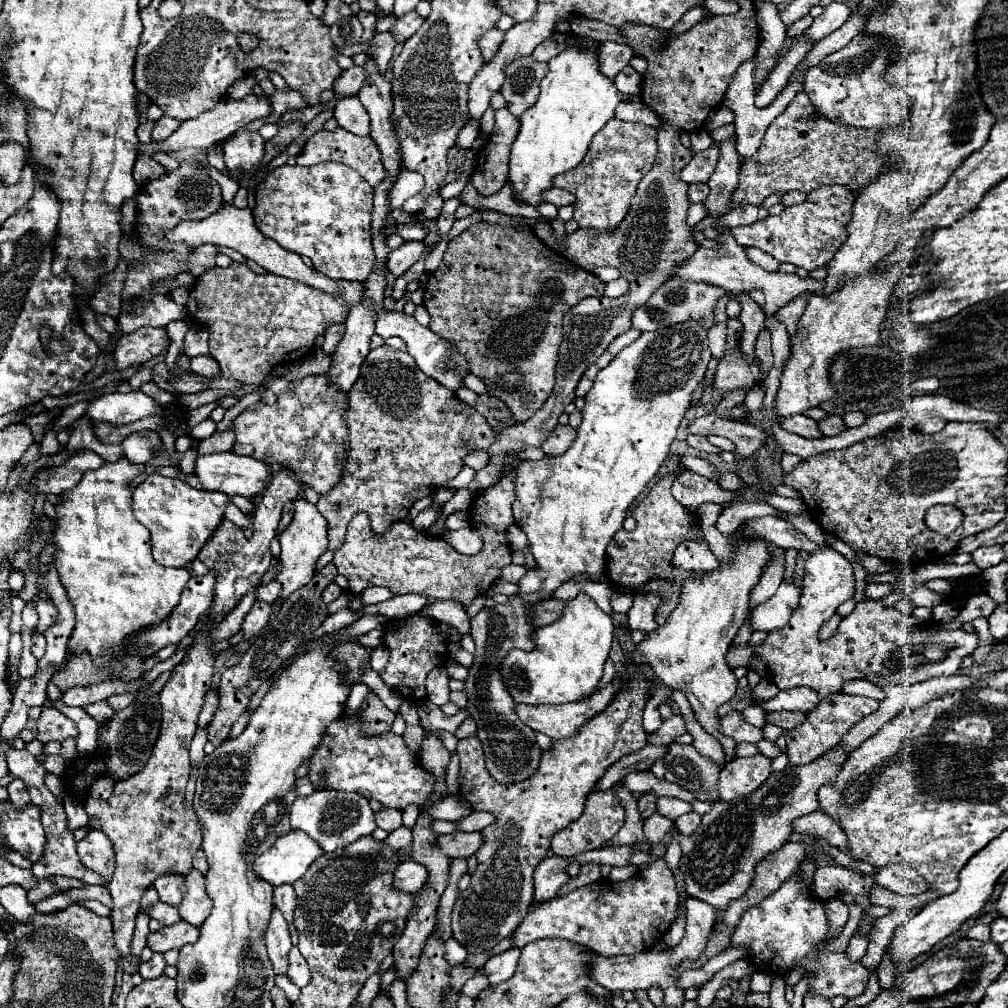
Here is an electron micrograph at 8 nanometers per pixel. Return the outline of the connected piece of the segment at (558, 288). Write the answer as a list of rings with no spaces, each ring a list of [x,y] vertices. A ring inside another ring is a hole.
[[[477,223],[447,243],[441,265],[429,275],[425,285],[423,305],[431,315],[429,327],[469,359],[473,375],[483,379],[489,393],[505,401],[513,417],[521,423],[539,411],[553,391],[557,355],[563,339],[563,315],[581,299],[603,295],[603,287],[605,283],[599,277],[557,255],[533,231]]]

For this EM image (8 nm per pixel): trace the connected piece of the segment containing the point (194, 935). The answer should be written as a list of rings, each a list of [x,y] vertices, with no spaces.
[[[179,921],[171,927],[161,927],[155,933],[147,935],[147,947],[157,953],[165,953],[169,949],[181,949],[187,943],[195,943],[199,939],[199,929]]]

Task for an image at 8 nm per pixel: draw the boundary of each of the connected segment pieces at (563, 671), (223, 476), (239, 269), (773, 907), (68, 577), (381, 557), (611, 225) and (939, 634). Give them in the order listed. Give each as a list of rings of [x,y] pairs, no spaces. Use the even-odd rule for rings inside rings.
[[[581,593],[575,599],[567,601],[567,607],[565,607],[563,617],[559,621],[555,621],[553,625],[547,625],[547,627],[539,627],[539,635],[535,635],[537,649],[533,649],[533,651],[521,651],[521,649],[509,651],[509,655],[505,657],[503,667],[499,669],[499,672],[505,681],[505,687],[509,689],[511,697],[517,703],[559,705],[559,703],[569,703],[569,701],[581,701],[581,699],[595,693],[595,689],[603,677],[603,663],[609,657],[611,641],[613,641],[613,623],[609,619],[609,615],[605,615],[595,605],[595,601],[591,597]]]
[[[233,451],[197,457],[195,469],[197,469],[195,475],[199,477],[199,481],[201,481],[201,485],[205,489],[209,489],[209,491],[221,491],[221,493],[225,493],[229,497],[241,495],[241,497],[247,497],[247,499],[253,499],[255,495],[261,495],[265,491],[265,485],[269,485],[271,477],[273,477],[267,463],[257,461],[253,457],[233,455]]]
[[[231,263],[227,269],[213,267],[197,279],[197,287],[191,289],[191,297],[187,301],[187,313],[195,325],[201,325],[209,331],[209,351],[221,365],[223,377],[239,379],[249,385],[261,385],[273,367],[301,361],[313,349],[315,339],[325,333],[327,325],[345,323],[349,307],[345,307],[337,295],[313,289],[305,283],[271,273],[257,275],[245,263]]]
[[[799,871],[785,881],[773,895],[751,907],[733,933],[733,945],[745,945],[751,949],[751,963],[757,971],[765,971],[773,977],[787,975],[793,967],[805,967],[811,973],[811,987],[815,995],[833,999],[843,995],[847,999],[859,997],[865,991],[869,973],[861,963],[851,963],[845,953],[823,953],[827,945],[827,917],[821,899],[813,899],[811,893],[803,895],[799,885]]]
[[[119,459],[117,463],[105,463],[99,471],[87,471],[77,487],[61,495],[63,503],[57,505],[59,521],[57,521],[57,531],[53,537],[53,541],[59,547],[55,567],[77,615],[75,629],[69,639],[69,649],[73,655],[81,655],[83,651],[89,653],[93,659],[93,665],[101,669],[109,667],[111,661],[119,661],[123,653],[127,653],[125,669],[117,675],[123,681],[135,681],[145,671],[143,659],[137,657],[133,651],[125,651],[125,643],[131,639],[133,633],[139,633],[143,629],[149,629],[167,621],[169,613],[179,603],[185,583],[191,577],[187,569],[161,567],[159,563],[155,563],[151,555],[149,529],[143,527],[131,511],[129,481],[143,471],[145,471],[145,465],[131,465],[127,459]]]
[[[519,461],[507,467],[505,477],[491,489],[487,489],[483,495],[475,497],[469,513],[473,515],[471,525],[483,535],[483,549],[477,555],[461,555],[461,553],[441,553],[439,539],[433,539],[437,543],[431,543],[429,547],[429,561],[425,561],[425,535],[429,539],[429,533],[411,531],[403,523],[395,523],[385,531],[381,539],[373,535],[371,521],[365,513],[359,513],[353,517],[353,521],[347,527],[347,541],[341,545],[341,549],[335,551],[333,563],[339,571],[339,575],[345,575],[349,581],[349,591],[359,593],[359,589],[367,587],[387,587],[395,593],[427,593],[429,603],[435,599],[455,599],[463,603],[465,607],[479,595],[485,595],[491,587],[491,583],[499,577],[501,569],[511,563],[511,551],[507,545],[507,527],[513,523],[511,515],[511,503],[515,501],[515,467]]]
[[[611,119],[591,141],[583,163],[563,175],[555,177],[559,189],[565,189],[577,197],[573,219],[579,227],[615,229],[629,211],[629,203],[641,177],[649,171],[657,155],[657,131],[643,123],[625,123]]]
[[[821,547],[813,551],[805,563],[803,585],[801,603],[785,627],[771,631],[761,645],[745,643],[729,647],[725,661],[731,669],[751,665],[753,657],[759,657],[769,667],[779,689],[809,687],[817,691],[819,699],[825,699],[831,693],[839,693],[845,681],[853,679],[867,679],[873,685],[883,687],[913,685],[937,675],[955,675],[963,657],[971,655],[979,645],[977,633],[925,627],[925,623],[913,615],[905,615],[894,607],[885,607],[883,601],[875,599],[857,603],[853,613],[843,617],[835,635],[821,641],[817,639],[819,627],[855,593],[853,567],[833,547]],[[925,643],[935,643],[939,647],[921,647]]]

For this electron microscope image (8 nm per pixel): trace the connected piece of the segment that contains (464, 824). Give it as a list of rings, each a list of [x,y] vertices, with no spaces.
[[[473,811],[469,817],[463,817],[461,821],[457,821],[459,831],[483,831],[485,827],[493,825],[497,817],[493,813],[481,813],[481,811]]]

